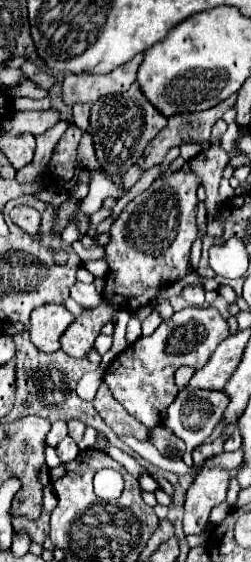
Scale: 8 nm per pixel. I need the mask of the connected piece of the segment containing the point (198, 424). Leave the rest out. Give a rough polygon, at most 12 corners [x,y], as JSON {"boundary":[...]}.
{"boundary":[[182,389],[164,425],[190,456],[220,423],[222,391]]}

